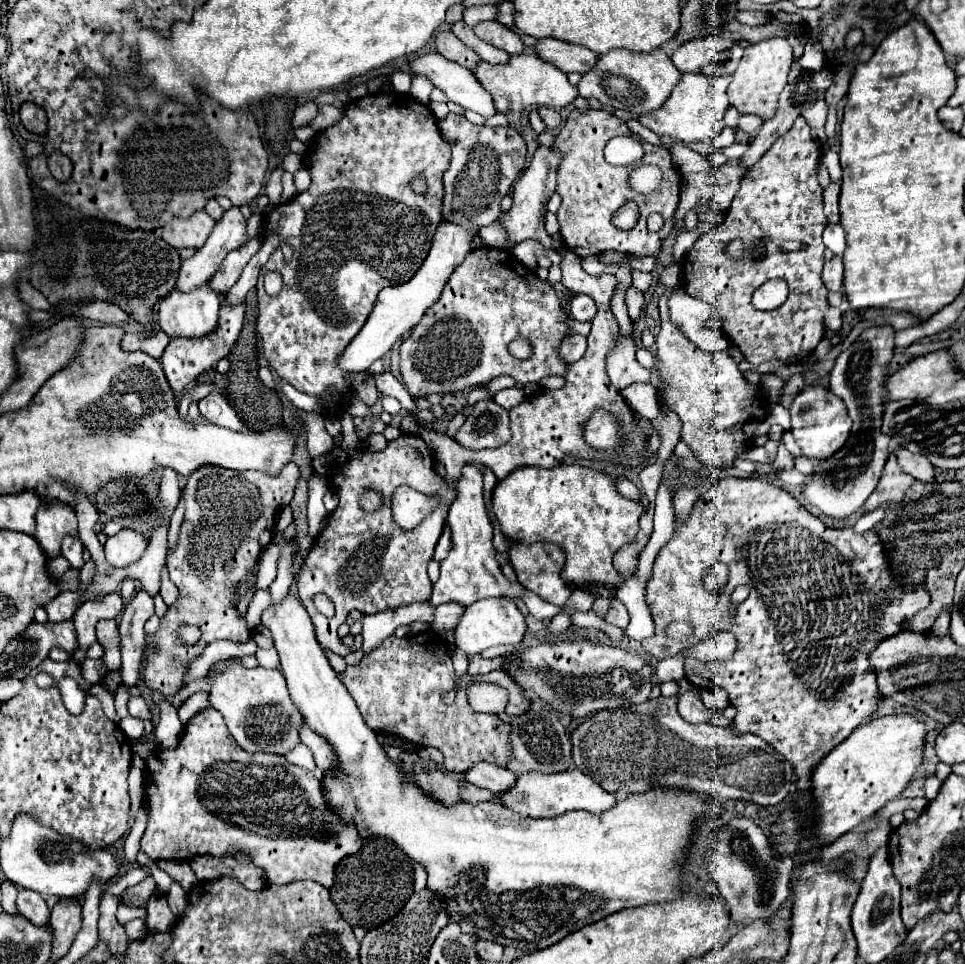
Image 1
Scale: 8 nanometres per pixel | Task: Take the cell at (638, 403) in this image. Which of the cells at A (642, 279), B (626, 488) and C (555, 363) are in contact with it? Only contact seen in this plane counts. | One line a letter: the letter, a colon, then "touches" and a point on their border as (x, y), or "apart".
A: apart
B: apart
C: apart

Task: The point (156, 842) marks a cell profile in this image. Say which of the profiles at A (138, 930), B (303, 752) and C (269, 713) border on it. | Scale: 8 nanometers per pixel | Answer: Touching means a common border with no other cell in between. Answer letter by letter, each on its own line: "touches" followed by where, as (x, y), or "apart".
A: apart
B: touches (297, 765)
C: touches (237, 743)

